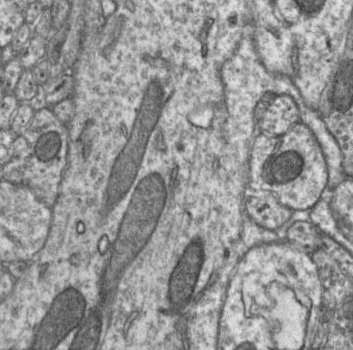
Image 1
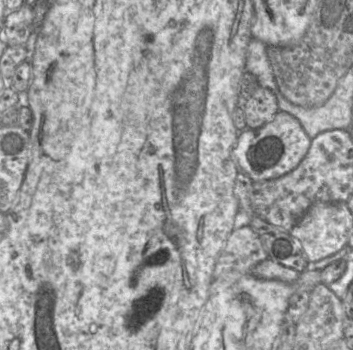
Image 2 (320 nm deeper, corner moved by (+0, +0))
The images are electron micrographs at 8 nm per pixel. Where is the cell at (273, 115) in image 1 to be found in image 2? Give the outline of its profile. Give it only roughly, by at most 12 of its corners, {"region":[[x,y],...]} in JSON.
{"region":[[258,86],[243,106],[247,128],[279,111],[275,94]]}

